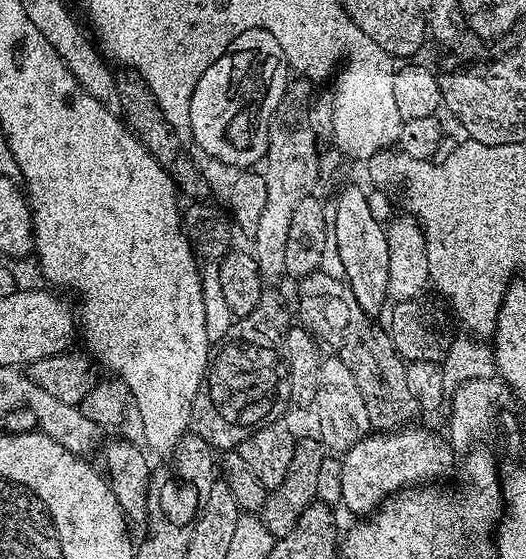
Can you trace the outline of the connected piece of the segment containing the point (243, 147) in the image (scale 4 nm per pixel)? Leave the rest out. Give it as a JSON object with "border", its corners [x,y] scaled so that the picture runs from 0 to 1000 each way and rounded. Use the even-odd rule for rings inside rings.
{"border":[[[481,50],[452,59],[452,64],[380,132],[380,147],[373,147],[373,161],[365,161],[361,177],[361,227],[357,242],[369,249],[369,258],[392,279],[432,293],[443,304],[475,304],[481,293],[496,295],[506,284],[506,263],[510,261],[510,218],[532,190],[532,175],[540,175],[548,148],[548,116],[540,104],[540,89],[532,89],[532,75],[510,61],[500,50]]]}

